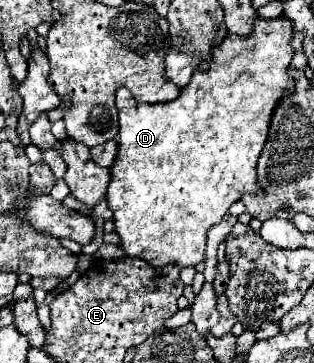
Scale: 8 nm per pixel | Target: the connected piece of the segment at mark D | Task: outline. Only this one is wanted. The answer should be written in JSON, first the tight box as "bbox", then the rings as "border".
{"bbox":[106,16,294,270],"border":[[[280,16],[280,18],[272,18],[272,20],[264,20],[264,18],[256,18],[252,34],[250,36],[236,36],[236,34],[228,34],[220,46],[212,46],[212,54],[210,60],[204,60],[192,74],[192,80],[188,86],[184,86],[180,90],[180,96],[172,102],[166,104],[144,104],[132,98],[132,94],[126,88],[120,88],[116,92],[116,106],[118,106],[118,116],[120,116],[120,132],[118,132],[118,158],[112,166],[112,180],[106,192],[106,200],[110,210],[114,212],[114,224],[116,224],[116,232],[120,234],[122,242],[120,246],[128,252],[128,256],[132,258],[144,258],[146,262],[150,262],[156,270],[162,270],[168,264],[176,264],[180,268],[184,266],[196,266],[204,260],[204,250],[206,250],[206,232],[210,226],[218,224],[222,220],[222,216],[228,212],[228,208],[238,202],[246,192],[262,192],[262,186],[258,184],[258,174],[256,174],[256,164],[258,158],[262,154],[262,148],[266,144],[268,138],[268,128],[270,128],[270,120],[272,120],[272,112],[278,106],[278,102],[282,98],[288,98],[288,94],[294,92],[294,78],[288,76],[288,66],[290,60],[294,56],[294,50],[290,46],[292,42],[292,32],[294,26],[288,18]]]}

